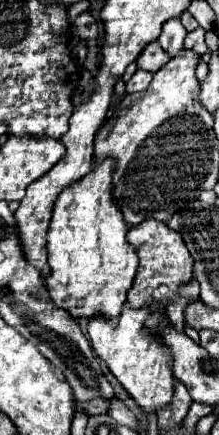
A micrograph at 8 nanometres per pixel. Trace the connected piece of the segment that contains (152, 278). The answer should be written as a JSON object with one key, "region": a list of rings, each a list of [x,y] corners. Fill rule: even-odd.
{"region":[[[150,217],[150,221],[142,221],[142,225],[130,227],[126,239],[136,247],[140,257],[140,267],[136,271],[132,289],[128,291],[128,305],[144,307],[154,303],[164,307],[166,301],[178,293],[178,285],[192,279],[192,257],[182,241],[182,235],[168,229],[164,221],[154,221]]]}

